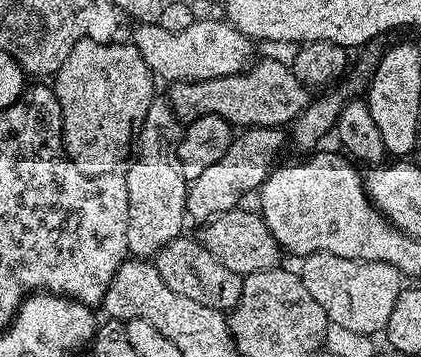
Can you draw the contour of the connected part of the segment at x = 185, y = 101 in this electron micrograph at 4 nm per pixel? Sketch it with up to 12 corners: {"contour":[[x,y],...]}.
{"contour":[[286,63],[174,82],[178,119],[214,114],[234,128],[284,127],[310,87]]}

